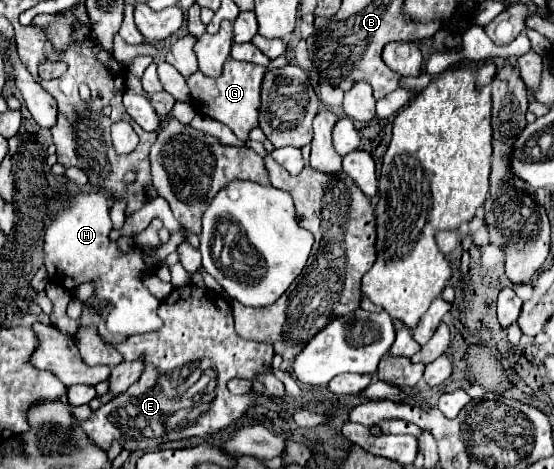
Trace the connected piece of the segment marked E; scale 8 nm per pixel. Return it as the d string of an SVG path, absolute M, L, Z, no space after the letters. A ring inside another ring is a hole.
M195 284L175 288L161 302L159 316L165 322L159 332L129 336L115 344L125 360L139 358L139 354L145 356L143 376L81 424L89 438L103 450L113 440L131 450L149 450L169 440L215 434L241 418L249 404L263 394L253 374L257 370L265 372L263 364L271 362L273 346L239 338L233 326L231 306L221 294ZM229 378L249 378L253 392L245 396L229 394L225 390Z

